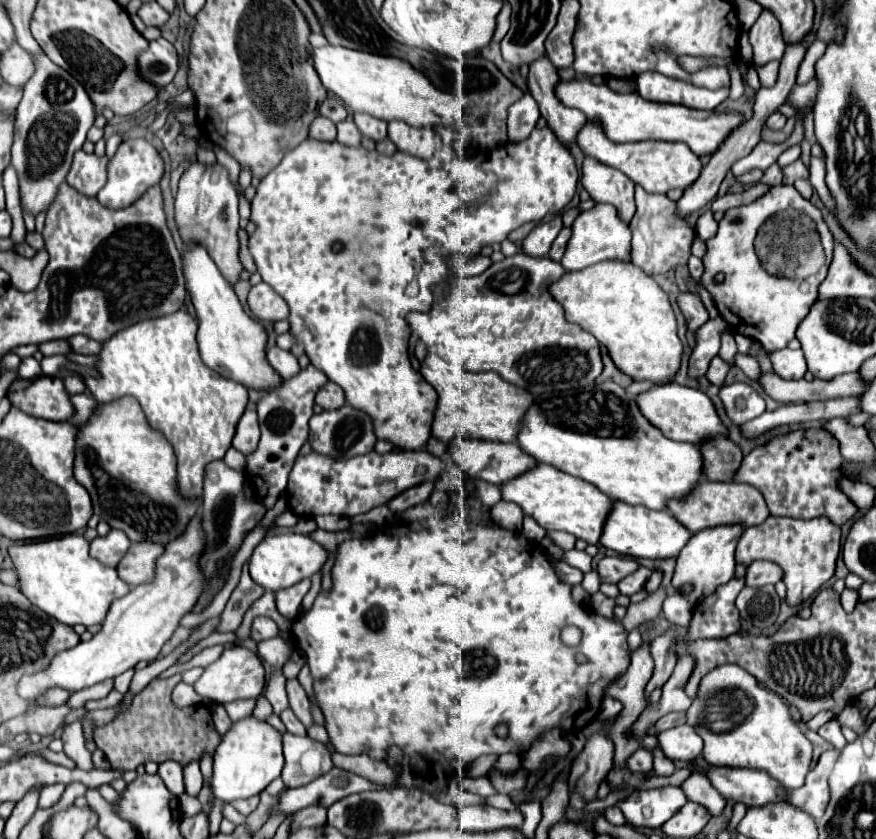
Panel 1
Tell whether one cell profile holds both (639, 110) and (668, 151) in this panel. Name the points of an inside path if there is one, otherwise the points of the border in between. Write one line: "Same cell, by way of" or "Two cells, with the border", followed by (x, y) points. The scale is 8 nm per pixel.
Two cells, with the border (613, 142), (617, 144), (642, 141), (684, 142), (689, 146), (691, 152), (700, 157)

